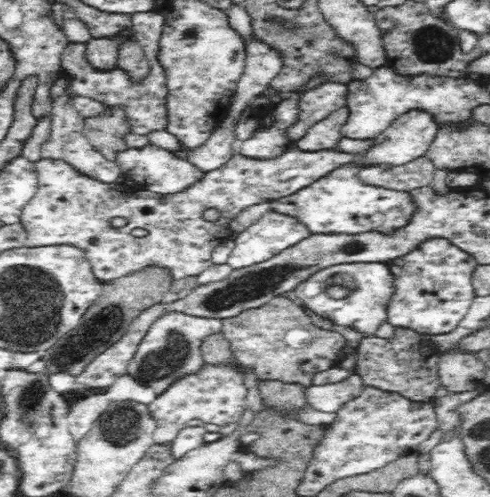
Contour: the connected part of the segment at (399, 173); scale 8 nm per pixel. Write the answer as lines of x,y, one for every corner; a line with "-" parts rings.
423,155
399,166
385,162
363,163
358,175
363,184
370,188
409,193
429,186
433,182
435,169
433,161

